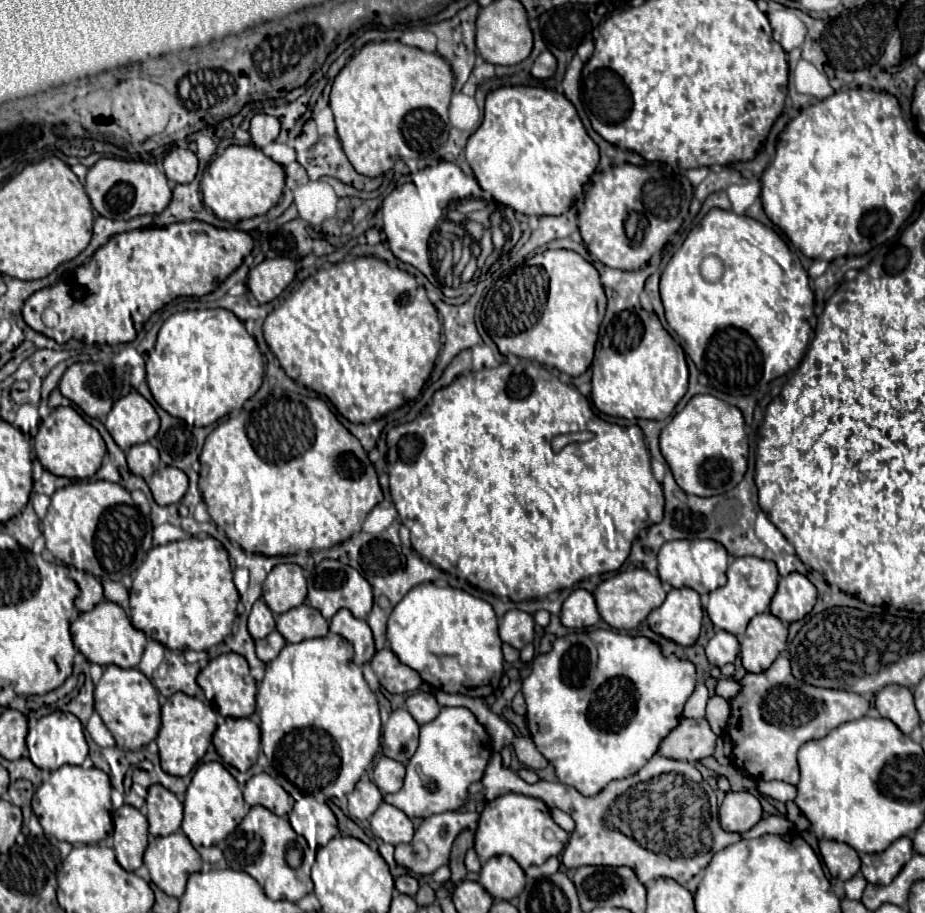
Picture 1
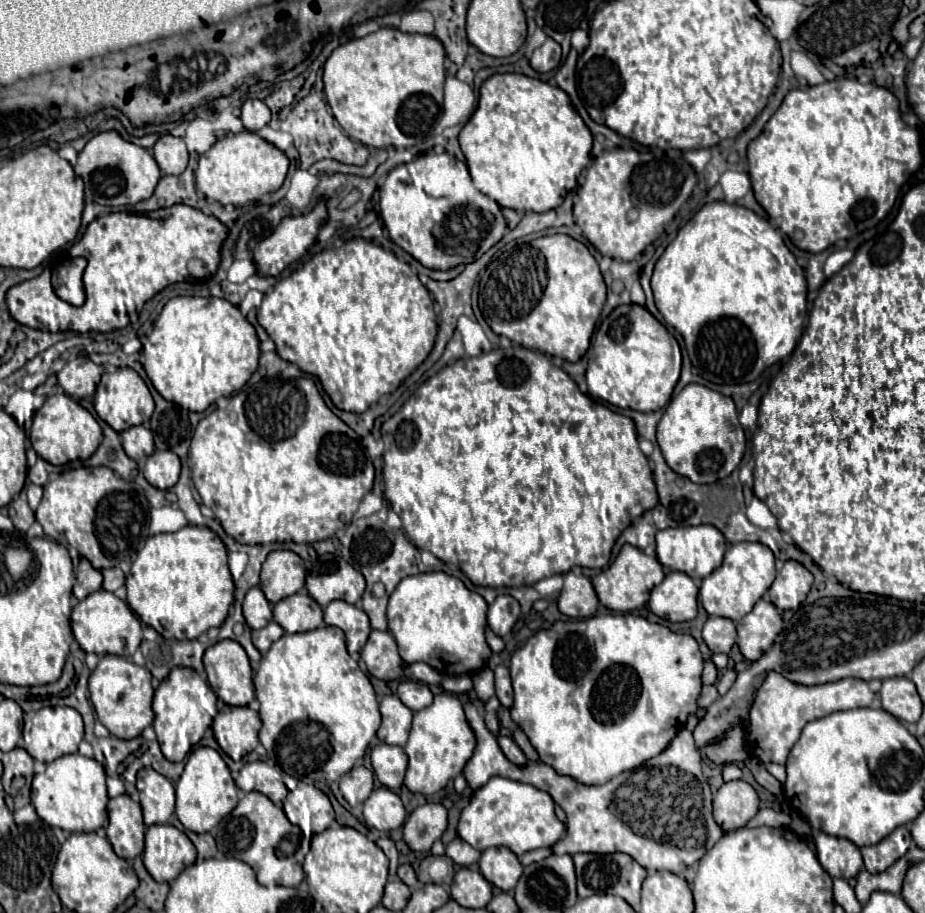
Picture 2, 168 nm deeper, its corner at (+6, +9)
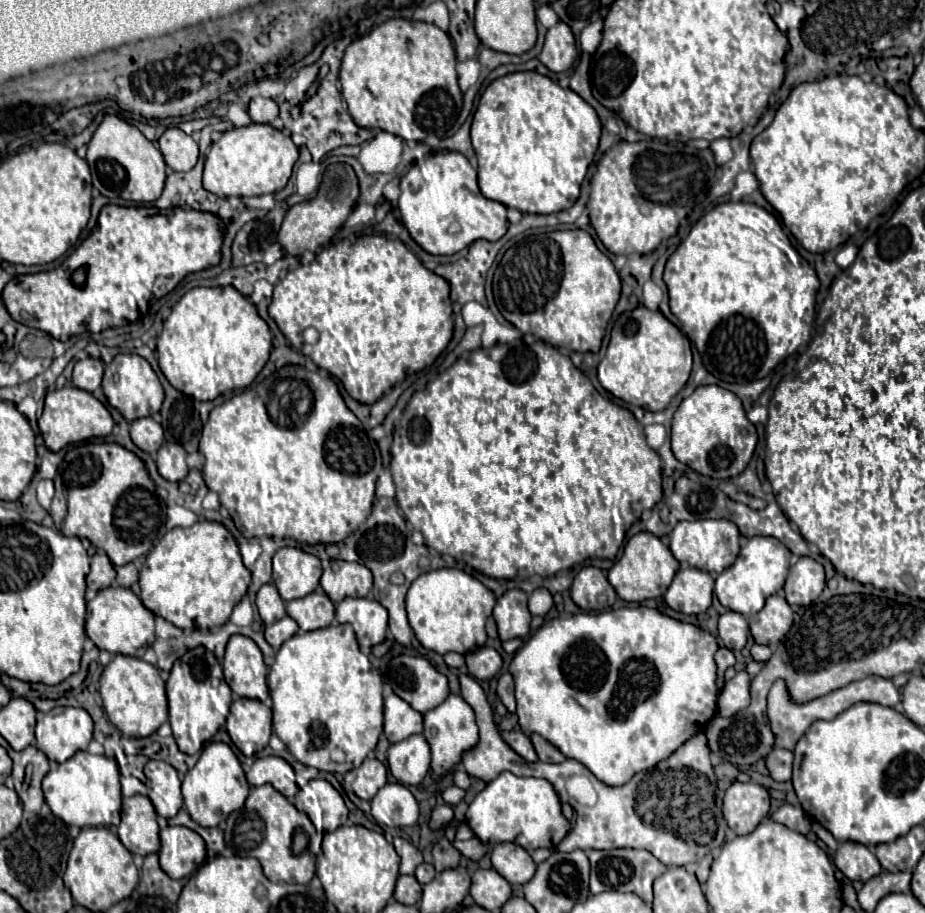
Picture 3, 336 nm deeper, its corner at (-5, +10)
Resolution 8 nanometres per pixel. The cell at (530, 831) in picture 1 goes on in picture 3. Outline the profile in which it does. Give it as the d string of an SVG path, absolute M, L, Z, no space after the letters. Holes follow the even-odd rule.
M502 772L478 792L468 806L466 824L488 846L514 842L528 852L534 848L554 848L570 830L570 822L560 810L560 798L552 784L544 778L520 778L512 772Z

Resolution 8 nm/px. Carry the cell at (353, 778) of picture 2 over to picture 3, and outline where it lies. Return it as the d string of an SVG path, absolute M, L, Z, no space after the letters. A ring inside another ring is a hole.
M366 758L356 770L346 772L342 786L346 792L356 794L364 802L370 802L384 784L386 766L378 758Z

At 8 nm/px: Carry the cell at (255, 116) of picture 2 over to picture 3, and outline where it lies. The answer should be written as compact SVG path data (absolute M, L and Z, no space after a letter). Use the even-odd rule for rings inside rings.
M256 96L250 100L248 106L248 114L252 118L252 122L258 124L268 124L278 116L278 104L272 98L264 98L264 96Z

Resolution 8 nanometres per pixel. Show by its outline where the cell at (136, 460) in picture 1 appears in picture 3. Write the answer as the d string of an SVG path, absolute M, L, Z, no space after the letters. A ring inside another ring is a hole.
M152 418L132 420L130 422L130 436L140 450L150 452L150 454L154 454L164 442L162 426L158 422L154 422Z

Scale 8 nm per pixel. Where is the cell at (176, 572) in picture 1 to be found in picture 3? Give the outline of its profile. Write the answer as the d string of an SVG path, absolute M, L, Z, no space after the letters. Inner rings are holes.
M200 520L190 528L172 528L148 554L140 570L140 600L148 610L180 629L220 626L246 594L250 570L242 564L234 536L220 524Z

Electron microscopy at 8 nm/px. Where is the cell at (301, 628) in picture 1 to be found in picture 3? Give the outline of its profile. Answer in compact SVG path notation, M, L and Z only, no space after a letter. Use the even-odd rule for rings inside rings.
M322 590L286 602L286 610L288 616L294 618L304 632L326 628L334 622L334 604Z

